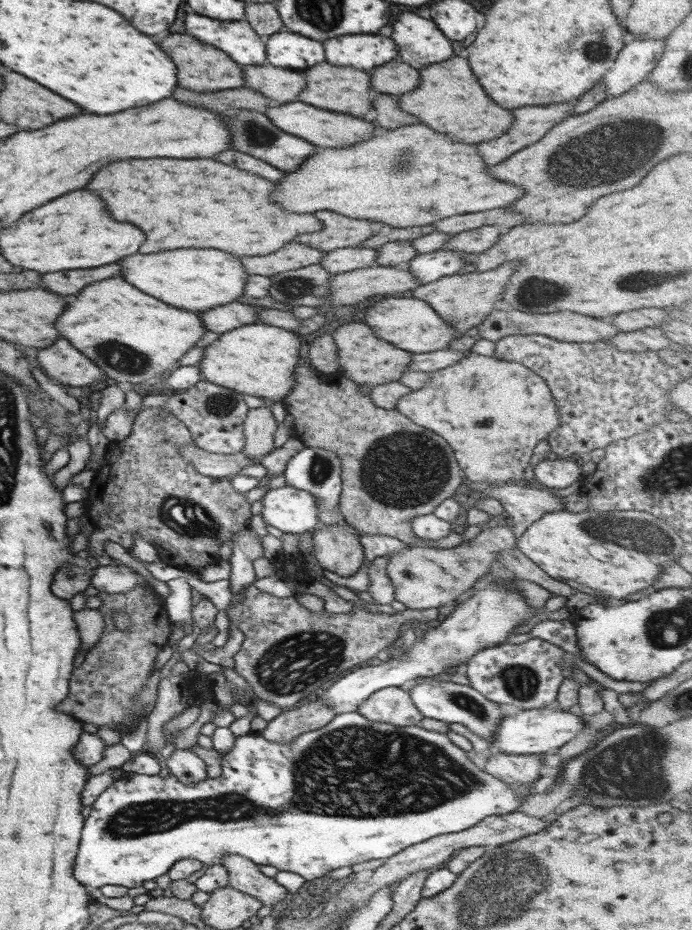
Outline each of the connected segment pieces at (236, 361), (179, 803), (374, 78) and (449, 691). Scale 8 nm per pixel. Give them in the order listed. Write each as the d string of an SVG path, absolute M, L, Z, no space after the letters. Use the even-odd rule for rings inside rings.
M251 323L218 334L213 343L205 346L199 361L202 380L241 394L283 400L293 387L293 371L299 359L301 340L289 330Z
M357 711L336 714L331 721L317 730L310 730L301 734L290 744L277 744L255 734L235 737L233 748L221 755L221 773L217 778L205 778L197 784L183 786L177 782L175 776L145 775L130 773L127 777L113 781L109 787L93 801L89 815L83 821L77 855L73 859L73 878L81 882L81 886L99 888L105 885L140 888L145 880L154 880L166 873L169 867L182 858L193 858L206 866L221 862L221 855L225 853L241 855L255 864L269 864L277 870L295 872L306 883L314 878L327 875L330 871L343 866L352 866L365 860L379 860L392 857L393 854L412 844L419 844L433 836L455 833L481 822L483 818L497 814L509 814L519 808L520 794L528 794L532 784L523 783L523 788L509 787L507 783L487 774L476 762L471 762L465 751L449 741L446 734L425 730L419 726L393 726L385 722L369 722ZM357 774L357 782L349 782Z
M387 62L370 71L371 91L376 94L403 94L415 88L417 72L401 62Z
M425 680L405 686L413 706L423 718L433 718L445 723L458 722L468 728L473 735L489 740L495 729L499 729L499 721L503 717L501 708L479 694L473 687L460 685L450 681Z

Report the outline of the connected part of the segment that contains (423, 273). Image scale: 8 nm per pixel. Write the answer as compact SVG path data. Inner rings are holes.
M436 250L428 254L417 254L404 266L413 278L417 278L417 284L423 285L455 274L463 267L462 253Z

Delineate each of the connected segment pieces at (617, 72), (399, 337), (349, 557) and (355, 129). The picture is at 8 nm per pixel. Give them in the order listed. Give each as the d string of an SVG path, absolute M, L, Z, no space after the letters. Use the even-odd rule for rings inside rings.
M634 39L631 43L625 44L618 50L609 70L601 77L600 83L605 86L607 97L619 96L633 88L636 84L645 80L649 71L655 67L663 53L663 39Z
M384 297L368 305L364 309L363 324L373 330L373 334L385 342L389 342L398 349L421 354L448 348L453 339L457 338L453 326L441 320L427 302L417 300L415 297Z
M342 522L341 527L322 527L313 532L312 552L323 570L333 572L347 581L356 578L364 560L363 546L353 528Z
M286 102L279 107L270 107L264 116L285 134L291 134L305 142L309 142L318 148L339 148L345 145L353 145L361 139L367 139L373 135L373 131L380 128L373 122L369 122L366 117L355 118L347 114L338 114L320 110L313 106L305 105L304 102Z

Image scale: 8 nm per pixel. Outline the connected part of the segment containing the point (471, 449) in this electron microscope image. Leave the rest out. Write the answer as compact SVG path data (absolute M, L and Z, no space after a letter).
M465 353L455 363L429 373L429 382L397 399L395 410L413 424L435 432L450 446L461 474L469 481L509 483L522 479L532 449L559 425L555 402L541 376L517 362Z

